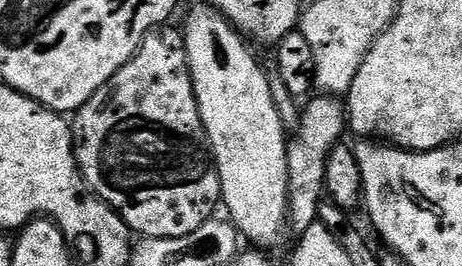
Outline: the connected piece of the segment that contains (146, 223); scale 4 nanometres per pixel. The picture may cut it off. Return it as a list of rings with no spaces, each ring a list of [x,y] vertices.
[[[172,24],[157,26],[144,38],[135,56],[111,78],[70,122],[80,175],[98,197],[119,214],[140,238],[177,238],[211,219],[222,202],[220,174],[204,131],[183,33]]]

